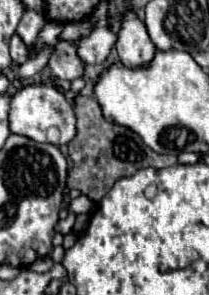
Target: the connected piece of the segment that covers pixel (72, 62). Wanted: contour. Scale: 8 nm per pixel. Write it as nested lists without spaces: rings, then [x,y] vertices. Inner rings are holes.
[[[59,40],[53,46],[47,66],[55,78],[69,80],[69,82],[83,74],[83,62],[77,58],[75,46],[69,40]]]

